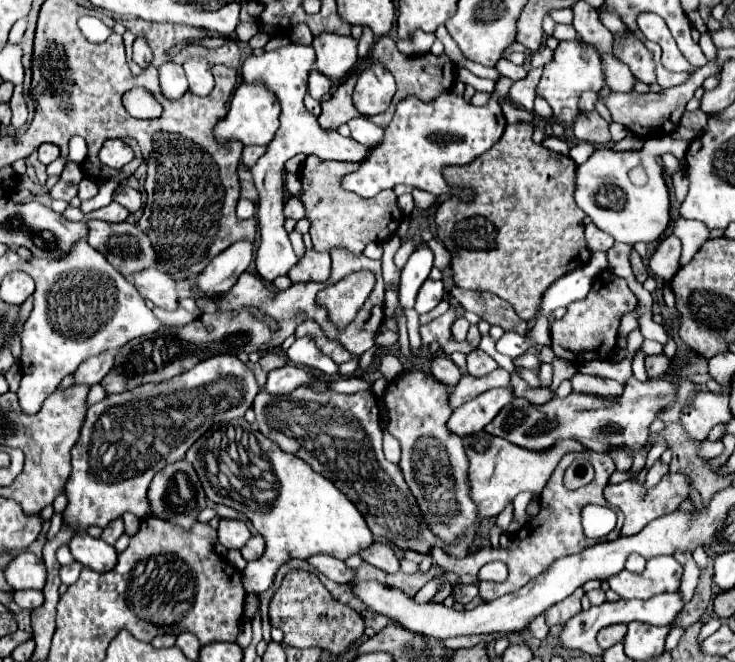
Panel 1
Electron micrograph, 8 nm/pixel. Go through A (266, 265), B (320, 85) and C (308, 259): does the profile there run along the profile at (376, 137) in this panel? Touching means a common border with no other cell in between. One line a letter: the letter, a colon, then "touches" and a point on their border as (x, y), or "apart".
A: touches (360, 143)
B: apart
C: apart

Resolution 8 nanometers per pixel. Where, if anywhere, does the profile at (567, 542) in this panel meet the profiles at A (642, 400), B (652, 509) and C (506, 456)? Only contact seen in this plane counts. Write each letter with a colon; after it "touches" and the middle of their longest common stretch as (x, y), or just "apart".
A: touches (599, 452)
B: touches (603, 495)
C: touches (557, 465)

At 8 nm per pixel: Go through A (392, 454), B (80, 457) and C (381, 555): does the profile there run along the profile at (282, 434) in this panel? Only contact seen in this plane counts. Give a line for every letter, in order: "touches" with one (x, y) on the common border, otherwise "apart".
A: touches (383, 452)
B: touches (253, 398)
C: touches (385, 541)

